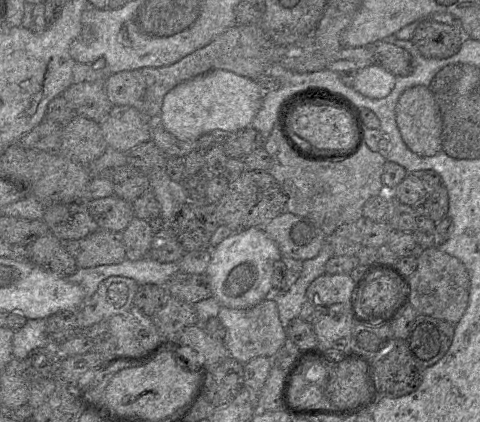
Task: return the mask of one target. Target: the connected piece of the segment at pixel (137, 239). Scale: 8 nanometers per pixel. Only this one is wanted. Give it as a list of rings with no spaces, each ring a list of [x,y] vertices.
[[[133,217],[122,232],[126,259],[136,261],[145,258],[149,253],[153,234],[148,221]]]

